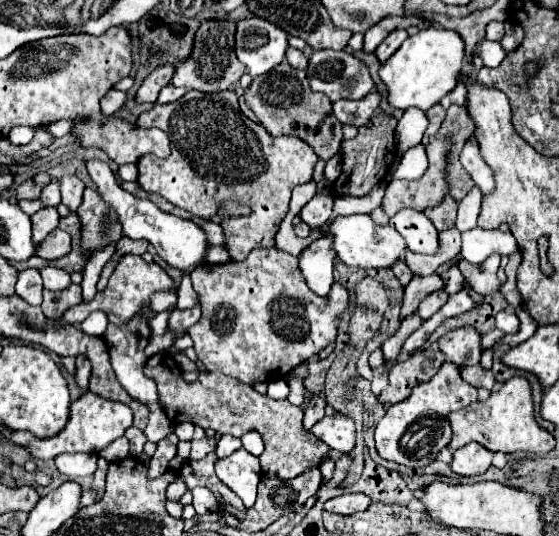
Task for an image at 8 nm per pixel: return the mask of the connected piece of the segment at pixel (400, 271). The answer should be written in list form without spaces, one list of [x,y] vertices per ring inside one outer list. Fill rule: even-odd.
[[[399,260],[399,262],[395,262],[395,264],[393,264],[393,272],[395,272],[395,276],[399,278],[399,282],[401,282],[403,286],[407,286],[407,284],[409,284],[409,280],[413,278],[411,270],[407,268],[407,264],[405,264],[403,260]]]

